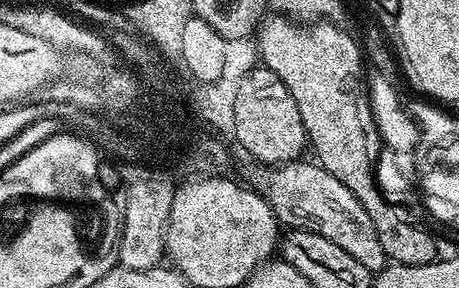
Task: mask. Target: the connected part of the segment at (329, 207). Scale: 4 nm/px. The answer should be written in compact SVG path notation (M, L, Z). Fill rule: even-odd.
M299 159L290 161L288 164L281 164L279 167L256 167L252 173L251 188L255 189L265 201L268 202L277 218L287 223L295 217L309 217L316 221L320 217L318 232L330 243L338 243L342 251L354 255L362 267L379 271L385 268L386 258L382 251L382 243L378 243L378 231L374 231L374 223L370 223L370 215L366 215L366 207L350 195L330 171L326 171L318 163Z

